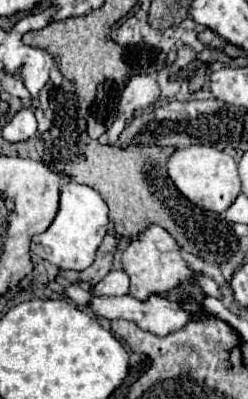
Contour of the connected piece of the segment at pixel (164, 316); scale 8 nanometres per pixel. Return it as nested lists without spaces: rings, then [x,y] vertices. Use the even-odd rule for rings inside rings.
[[[129,294],[121,296],[121,298],[111,298],[111,296],[93,296],[91,302],[91,310],[99,316],[99,318],[107,318],[107,320],[115,320],[115,318],[123,318],[123,320],[131,320],[135,322],[139,328],[153,332],[155,336],[167,336],[171,332],[181,330],[189,320],[199,320],[203,316],[207,316],[205,312],[187,312],[183,310],[183,306],[179,302],[171,302],[167,298],[161,296],[149,296],[147,300],[135,300]]]

